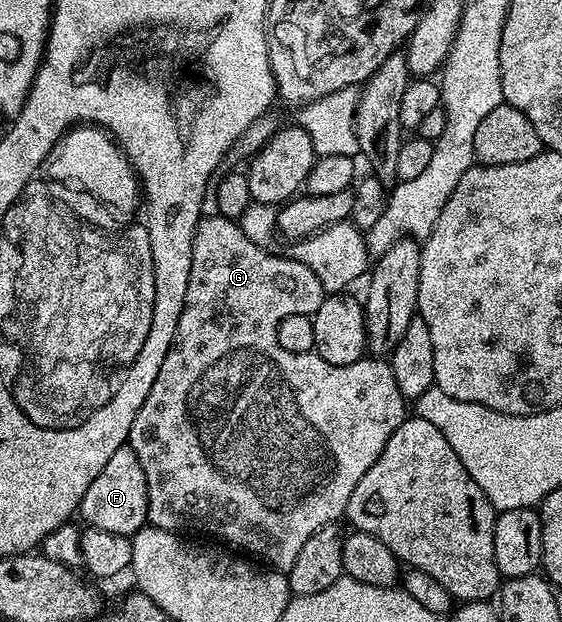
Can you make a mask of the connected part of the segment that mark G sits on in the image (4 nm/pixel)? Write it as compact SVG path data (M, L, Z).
M214 217L200 218L195 229L193 264L189 268L189 292L185 292L185 308L181 308L177 332L173 336L173 344L164 362L161 363L161 372L157 372L157 380L153 380L153 389L149 391L149 396L145 396L141 412L137 412L137 417L133 419L133 428L129 428L127 440L133 452L137 452L137 460L141 460L141 468L145 472L147 520L150 525L176 532L187 532L190 526L200 526L205 533L224 538L228 547L236 546L231 548L248 555L256 554L251 556L256 559L264 558L259 560L268 567L286 572L293 568L297 552L301 552L305 540L309 540L313 532L338 523L338 518L342 519L346 515L349 496L353 496L357 480L361 480L361 476L365 476L365 472L373 468L377 456L381 456L385 444L389 444L389 436L393 436L393 432L397 432L397 428L403 423L405 399L397 388L397 380L393 378L390 361L382 357L364 356L348 366L334 366L315 352L285 352L285 348L281 348L277 340L277 328L281 320L285 320L285 316L313 316L319 310L319 305L325 297L321 280L313 276L313 268L305 268L305 264L301 264L295 258L282 258L279 254L270 254L270 249L253 244L253 240L245 236L236 219Z

